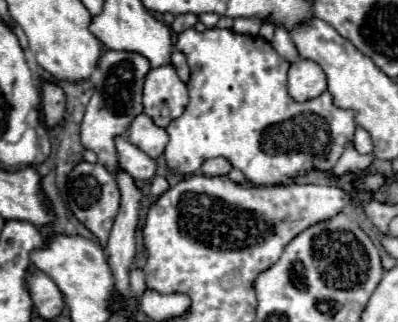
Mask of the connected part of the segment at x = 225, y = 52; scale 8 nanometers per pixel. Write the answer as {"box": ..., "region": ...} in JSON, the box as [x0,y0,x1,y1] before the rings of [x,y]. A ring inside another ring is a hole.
{"box":[164,29,356,187],"region":[[[186,29],[178,35],[174,47],[186,55],[190,67],[190,103],[186,105],[184,113],[166,129],[170,141],[164,157],[172,171],[188,175],[198,171],[206,159],[224,157],[254,185],[272,187],[282,185],[288,179],[302,177],[314,169],[332,171],[346,145],[352,143],[356,131],[354,113],[336,107],[334,97],[328,91],[304,103],[294,101],[286,91],[286,73],[290,63],[280,57],[266,39],[240,35],[230,29],[206,29],[202,33],[196,29]]]}

